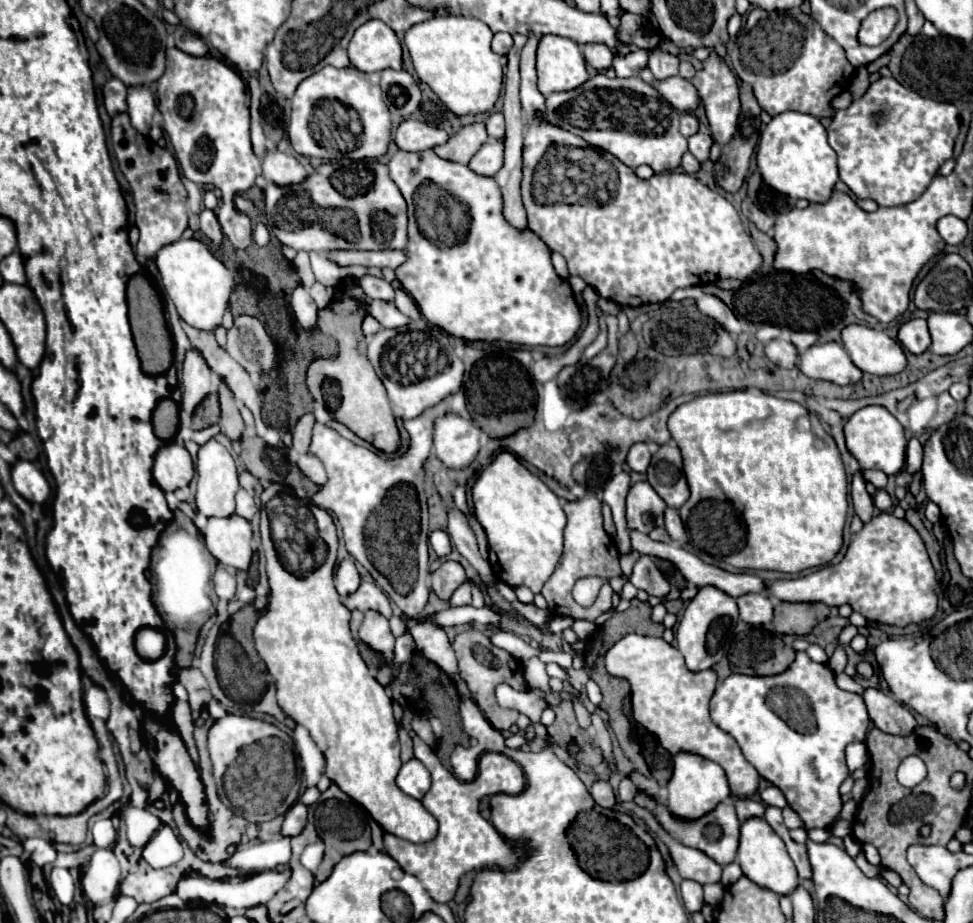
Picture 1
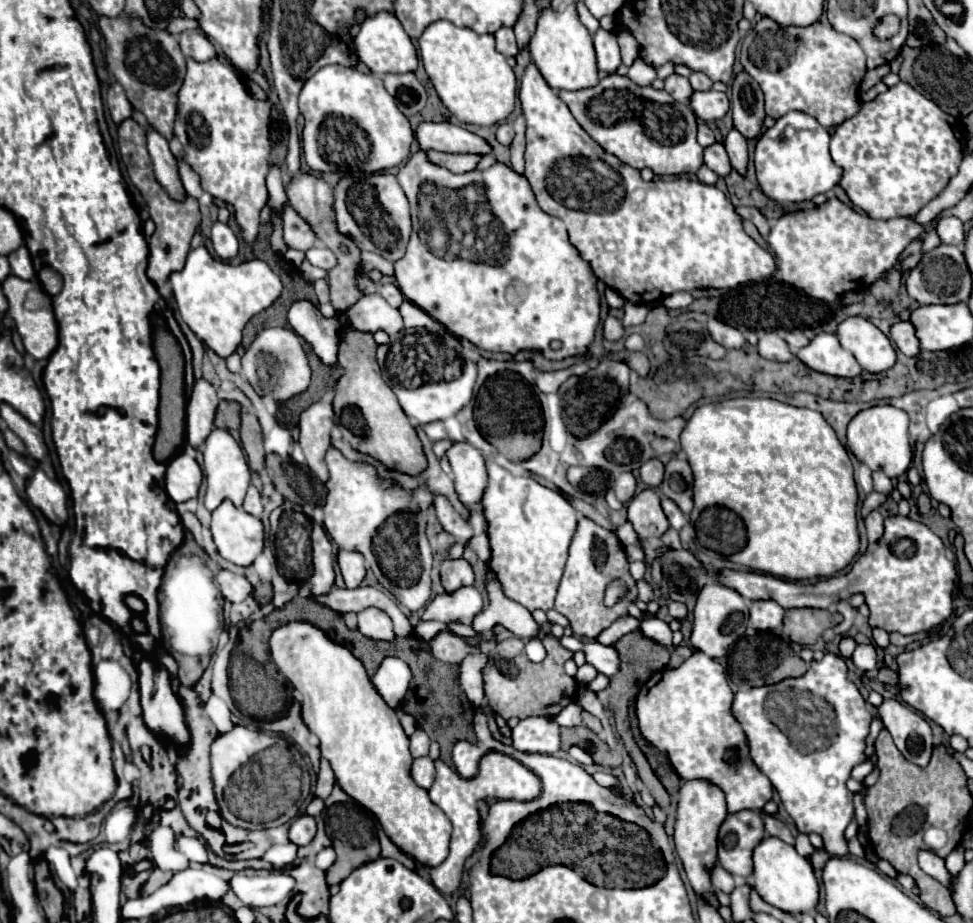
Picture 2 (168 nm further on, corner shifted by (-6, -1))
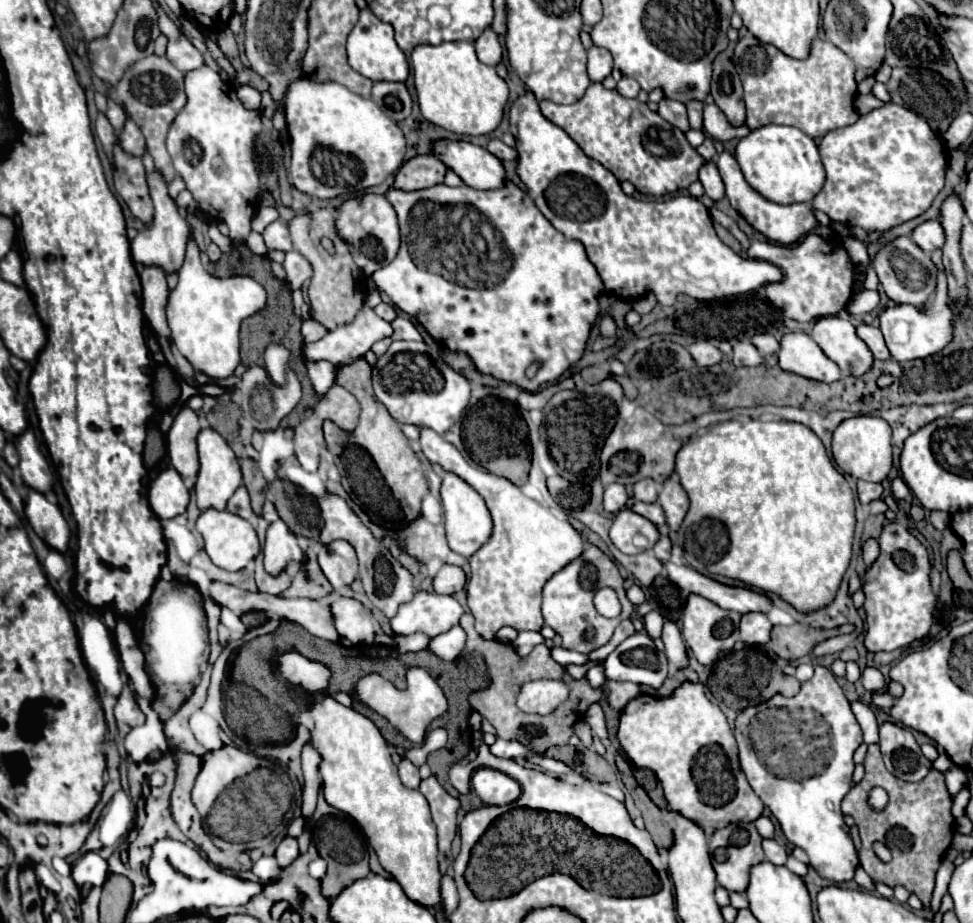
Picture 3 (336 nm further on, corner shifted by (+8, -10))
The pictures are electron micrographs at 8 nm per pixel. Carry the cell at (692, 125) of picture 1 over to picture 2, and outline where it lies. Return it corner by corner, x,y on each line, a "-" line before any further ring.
700,124
700,126
698,126
698,142
700,142
704,148
708,148
708,146
712,146
712,144
716,142
712,130
710,130
706,124

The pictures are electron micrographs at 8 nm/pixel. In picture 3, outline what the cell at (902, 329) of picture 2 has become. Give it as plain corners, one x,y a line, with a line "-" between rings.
860,325
860,327
856,327
856,333
858,333
858,337
870,347
870,351
872,351
872,355
874,355
876,359
882,359
882,361
890,359
890,351
888,351
888,347
886,347
886,343
884,343
884,337
880,335
880,329
878,329
878,327

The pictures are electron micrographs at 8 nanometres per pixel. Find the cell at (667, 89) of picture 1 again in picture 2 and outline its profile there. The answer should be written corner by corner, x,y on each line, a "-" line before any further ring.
708,90
708,92
694,92
690,108
694,114
706,122
714,122
726,116
728,112
728,96
724,92

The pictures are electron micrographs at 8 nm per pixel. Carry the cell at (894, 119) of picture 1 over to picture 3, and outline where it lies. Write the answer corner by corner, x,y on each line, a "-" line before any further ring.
894,101
860,115
854,125
830,131
820,143
820,155
826,169
826,183
812,199
812,207
824,211
834,221
842,221
850,227
862,227
866,231
888,231
922,215
942,191
948,165
946,147
940,135
930,129
926,119

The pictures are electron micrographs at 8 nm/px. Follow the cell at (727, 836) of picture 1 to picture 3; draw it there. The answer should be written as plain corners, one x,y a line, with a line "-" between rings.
732,823
724,829
718,829
710,837
710,855
712,855
712,867
716,871
718,883
726,891
738,891
744,893
748,887
748,871
752,865
764,861
764,851
760,847
762,837
758,835
754,823

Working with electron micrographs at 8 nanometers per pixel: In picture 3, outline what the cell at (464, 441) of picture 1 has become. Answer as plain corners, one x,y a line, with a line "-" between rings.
456,473
444,475
440,495
442,495
442,505
444,505
444,515
446,515
448,545
452,547
452,551
456,551
464,557
472,557
472,553
476,549
480,549
492,533
492,519
490,519
490,511
488,511
484,499

